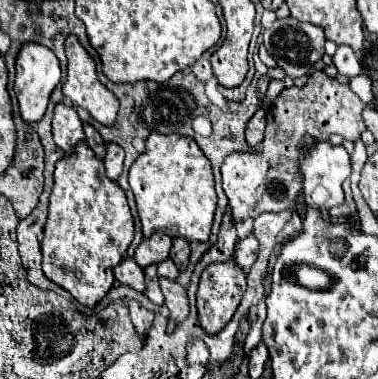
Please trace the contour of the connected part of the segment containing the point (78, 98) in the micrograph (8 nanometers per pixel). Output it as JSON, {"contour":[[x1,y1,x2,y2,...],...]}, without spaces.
{"contour":[[68,37,66,41,66,57,68,75,66,83,62,85,64,97,86,109,98,123,112,125,118,113,118,99,98,81,94,59,86,53,76,37]]}

